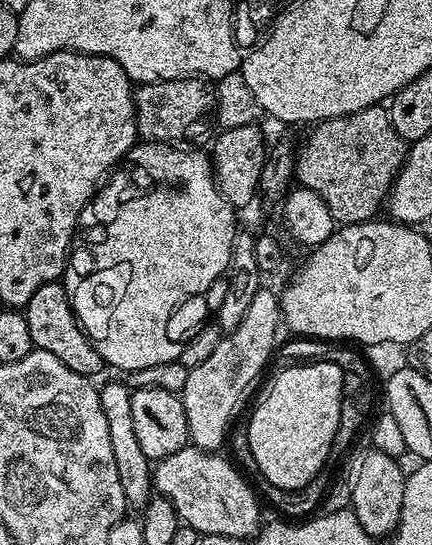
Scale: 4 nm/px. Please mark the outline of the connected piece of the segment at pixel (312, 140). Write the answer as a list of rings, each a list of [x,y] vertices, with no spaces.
[[[378,104],[375,106],[368,106],[359,112],[351,112],[347,116],[339,116],[338,118],[328,118],[325,122],[318,122],[312,127],[313,130],[305,138],[305,143],[300,147],[299,145],[295,150],[295,178],[300,185],[311,188],[311,192],[315,192],[323,199],[323,204],[327,204],[327,208],[331,208],[331,216],[334,223],[348,224],[351,222],[367,222],[378,217],[377,209],[386,205],[389,190],[393,186],[393,180],[401,171],[401,165],[405,163],[405,155],[407,153],[407,143],[400,138],[395,132],[395,128],[389,119],[389,111],[384,105]]]

